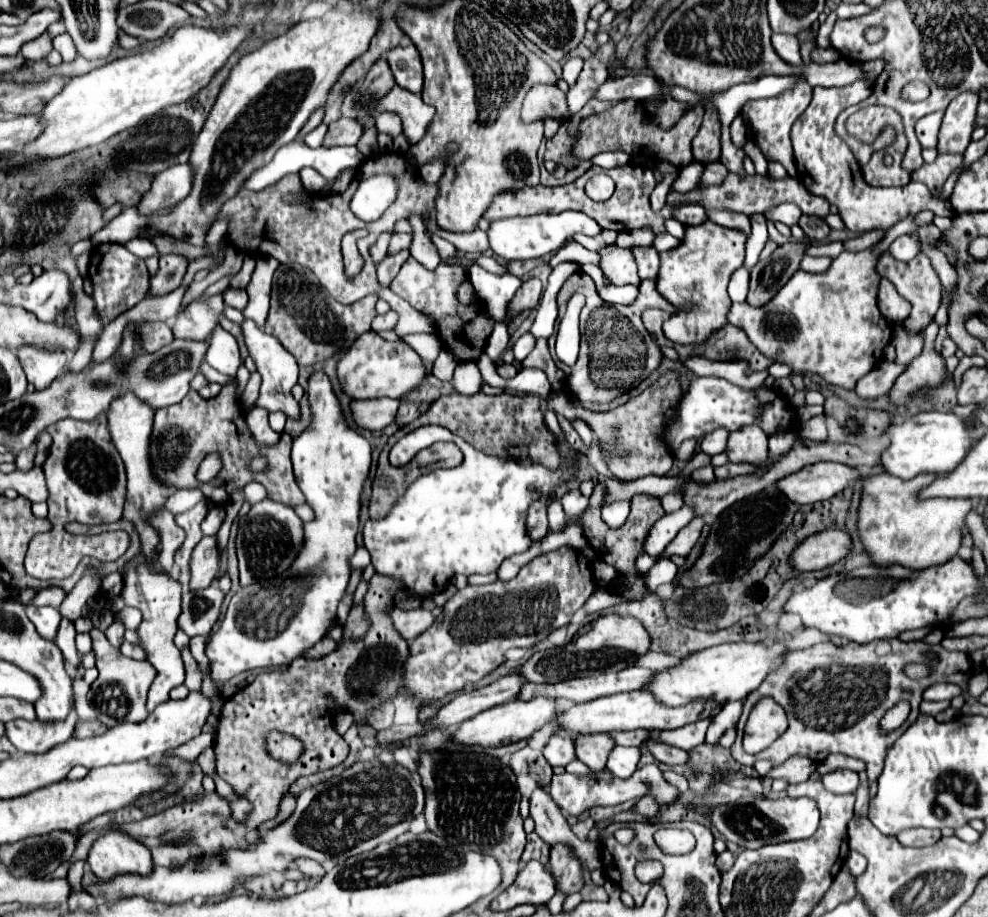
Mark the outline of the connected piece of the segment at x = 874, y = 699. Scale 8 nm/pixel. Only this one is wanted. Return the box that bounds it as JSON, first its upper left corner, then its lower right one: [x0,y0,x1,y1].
[731,639,969,781]

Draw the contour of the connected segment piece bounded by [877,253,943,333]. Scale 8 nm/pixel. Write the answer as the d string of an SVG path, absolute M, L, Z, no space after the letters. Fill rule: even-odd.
M887 253L887 255L883 255L881 265L877 265L877 271L879 271L881 277L887 277L887 279L897 287L897 291L899 291L905 299L909 299L911 305L913 305L911 315L904 321L905 328L911 331L911 333L921 333L921 331L925 331L925 327L933 321L933 317L935 317L935 313L937 313L937 309L939 309L939 305L941 305L941 293L943 293L941 281L939 281L937 273L935 273L935 269L931 267L929 259L927 259L923 253L919 253L919 255L917 255L915 259L911 259L909 263L903 263L903 261L893 259L893 257Z

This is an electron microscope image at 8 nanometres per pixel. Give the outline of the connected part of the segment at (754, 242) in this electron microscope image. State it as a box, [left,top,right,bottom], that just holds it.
[745,215,767,269]

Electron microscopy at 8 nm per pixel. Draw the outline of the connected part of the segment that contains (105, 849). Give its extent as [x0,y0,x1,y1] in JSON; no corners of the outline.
[87,831,153,881]

